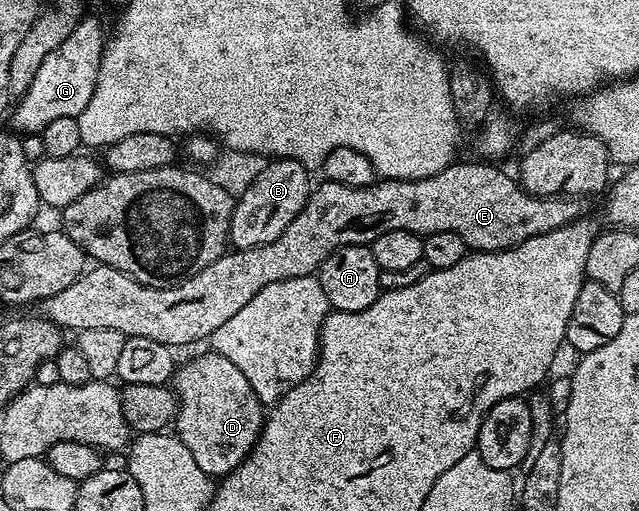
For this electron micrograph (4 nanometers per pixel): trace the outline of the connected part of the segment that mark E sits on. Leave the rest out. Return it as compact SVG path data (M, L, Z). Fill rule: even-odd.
M459 160L444 171L419 181L378 179L372 185L351 187L344 183L323 180L322 185L315 184L311 188L310 197L296 215L296 219L292 219L292 223L288 223L285 231L279 233L276 239L272 239L272 243L253 245L250 249L227 251L212 263L208 263L204 271L194 273L191 277L183 277L177 283L161 285L141 285L136 279L112 267L95 264L83 271L68 287L64 287L64 291L56 291L56 295L45 297L40 303L41 316L56 323L63 331L113 327L126 338L156 339L156 343L164 343L171 347L190 345L193 341L205 342L209 339L216 327L220 327L232 315L236 315L236 311L240 311L240 307L244 307L244 303L248 303L248 299L252 299L256 291L268 287L268 283L317 274L322 261L328 259L332 251L345 245L370 245L376 239L376 235L384 235L384 231L412 231L419 235L436 231L456 231L456 235L460 235L460 239L464 239L464 243L471 250L491 253L510 249L514 245L524 243L524 239L532 239L536 235L544 235L548 231L556 231L560 227L570 225L577 221L583 212L582 205L578 202L581 200L573 196L537 197L523 189L511 174L509 177L504 170L497 169L494 166L497 164L477 160Z

